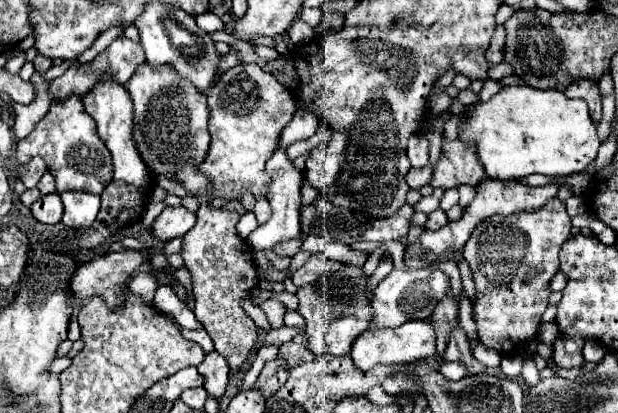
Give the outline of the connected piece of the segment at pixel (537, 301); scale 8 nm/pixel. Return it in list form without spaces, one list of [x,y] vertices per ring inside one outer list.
[[[558,198],[548,200],[536,212],[490,216],[474,228],[462,254],[470,264],[470,272],[476,282],[472,318],[478,326],[480,342],[486,348],[508,354],[538,336],[542,314],[552,292],[550,280],[560,270],[558,252],[572,236],[570,228],[570,216],[564,202]]]

